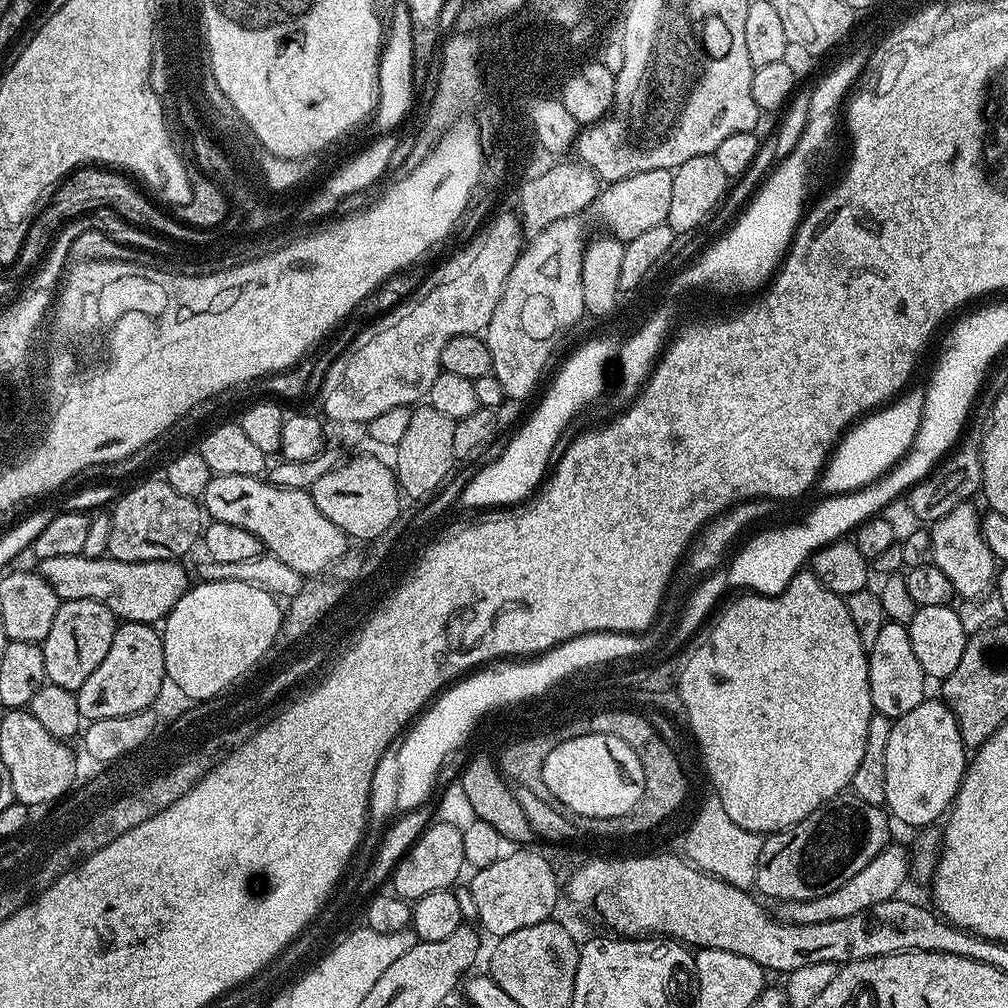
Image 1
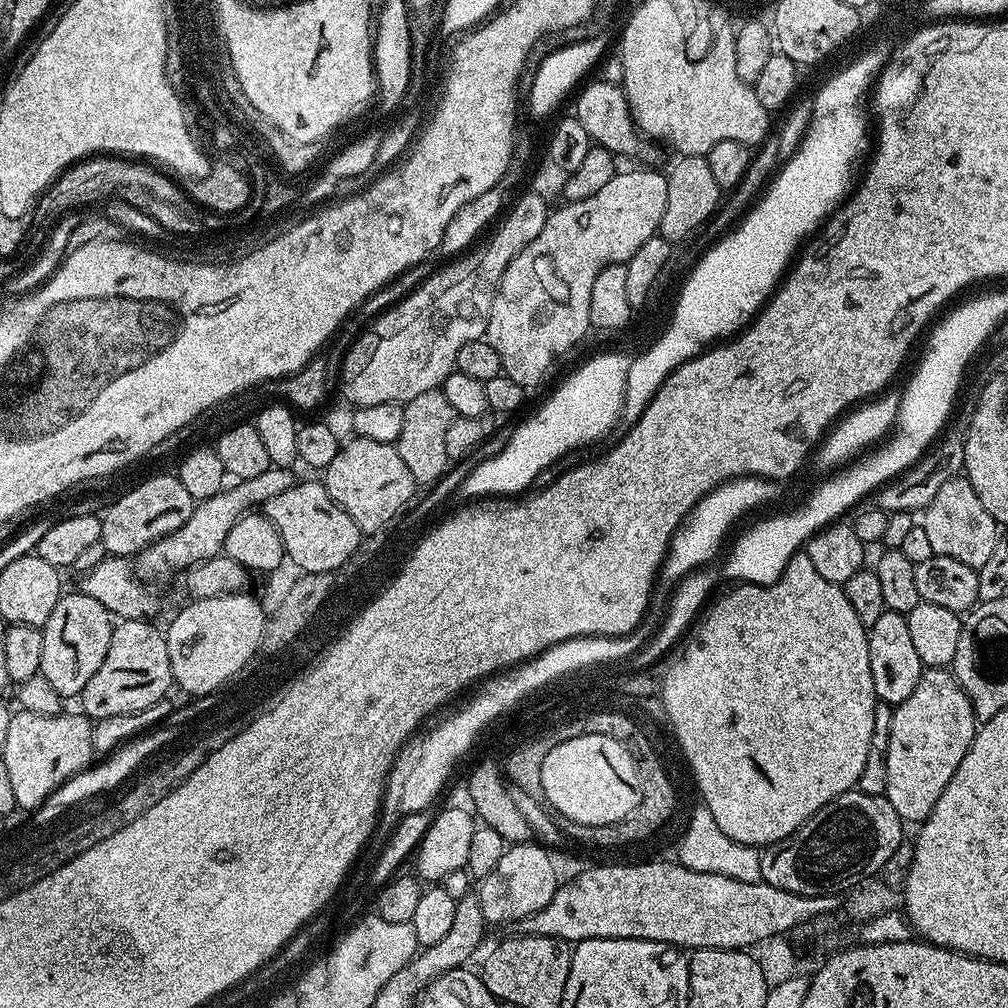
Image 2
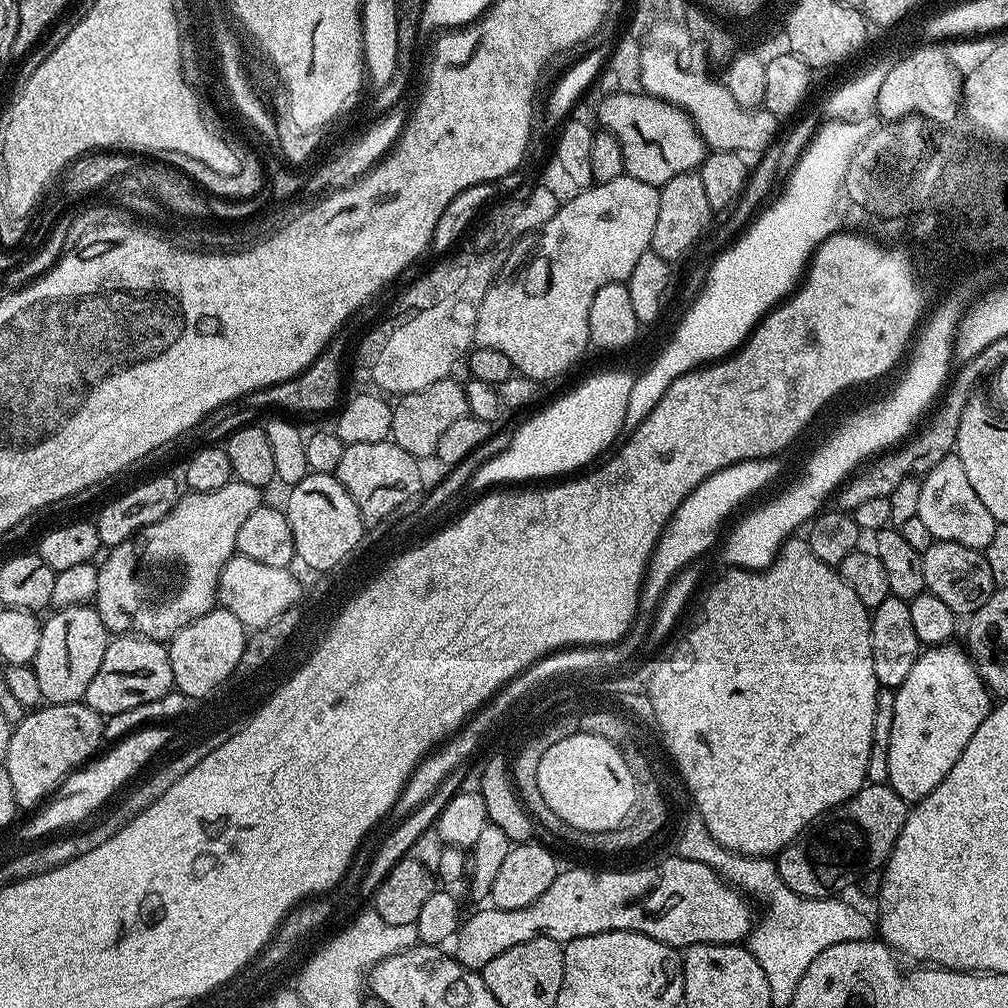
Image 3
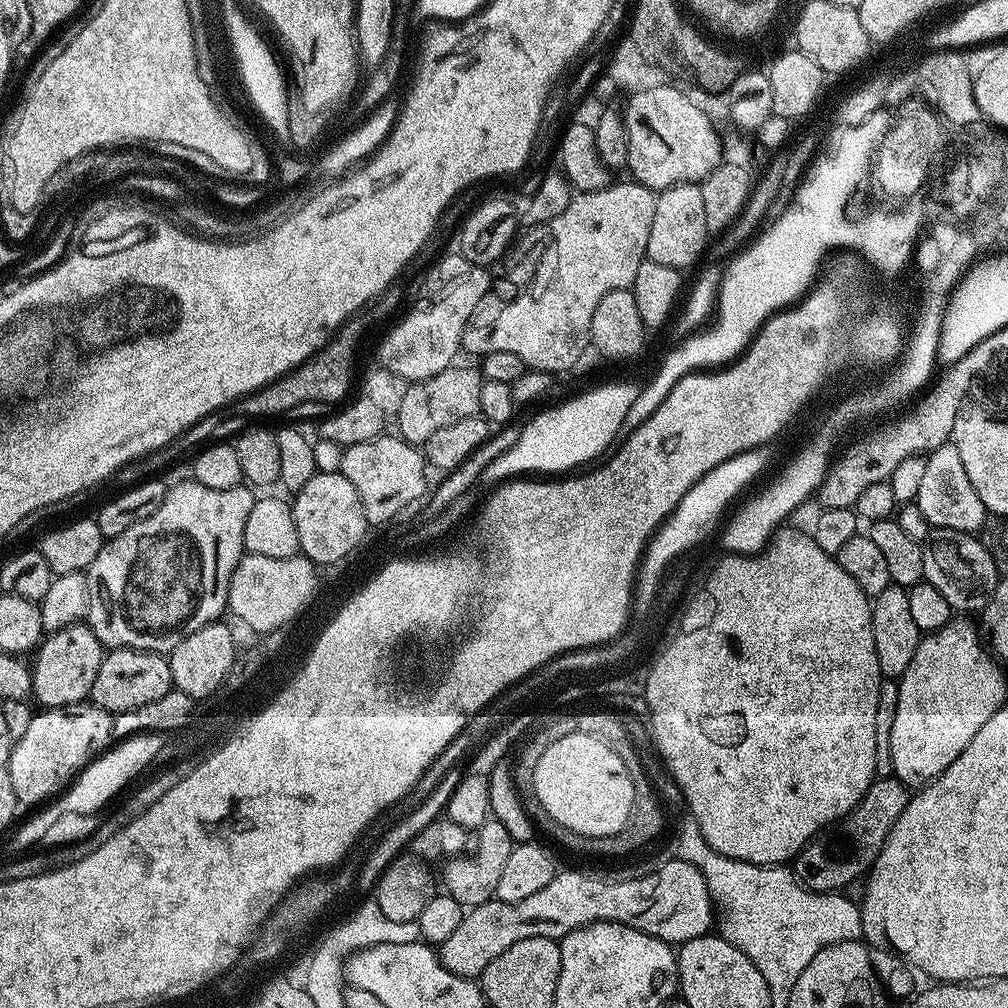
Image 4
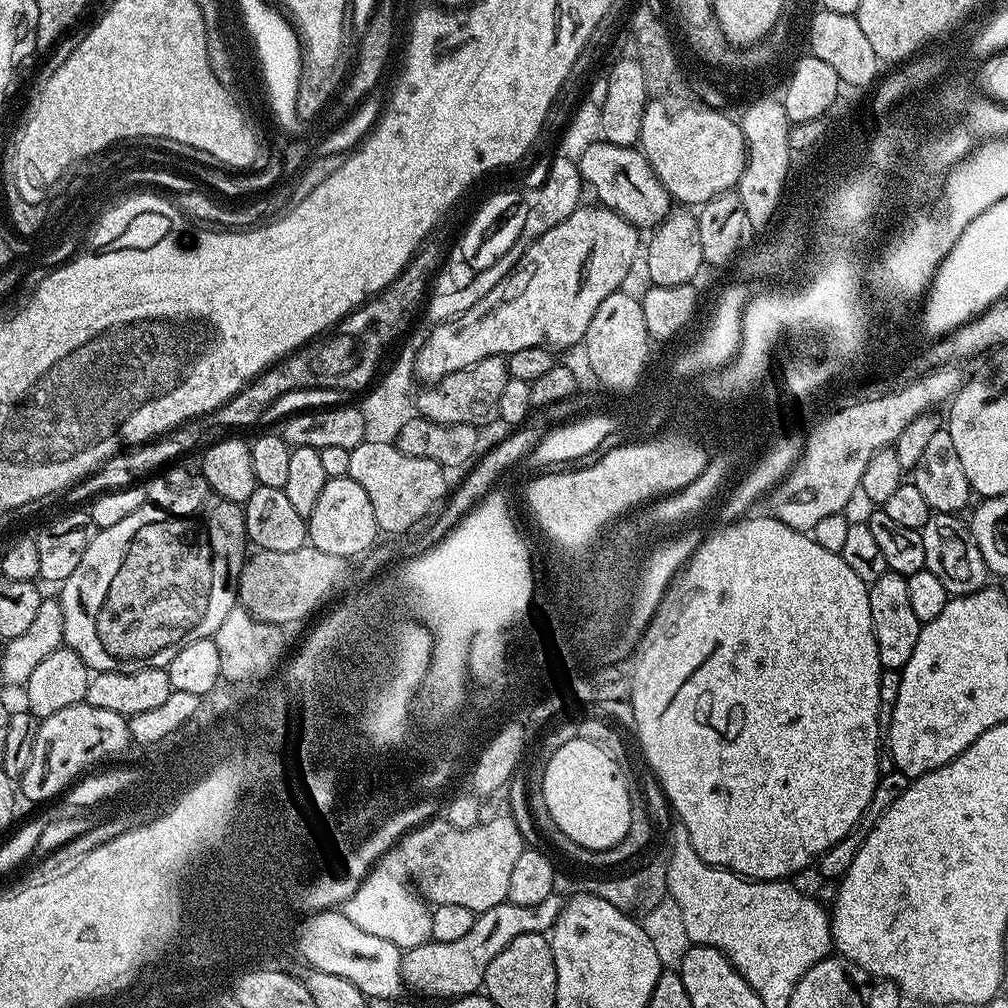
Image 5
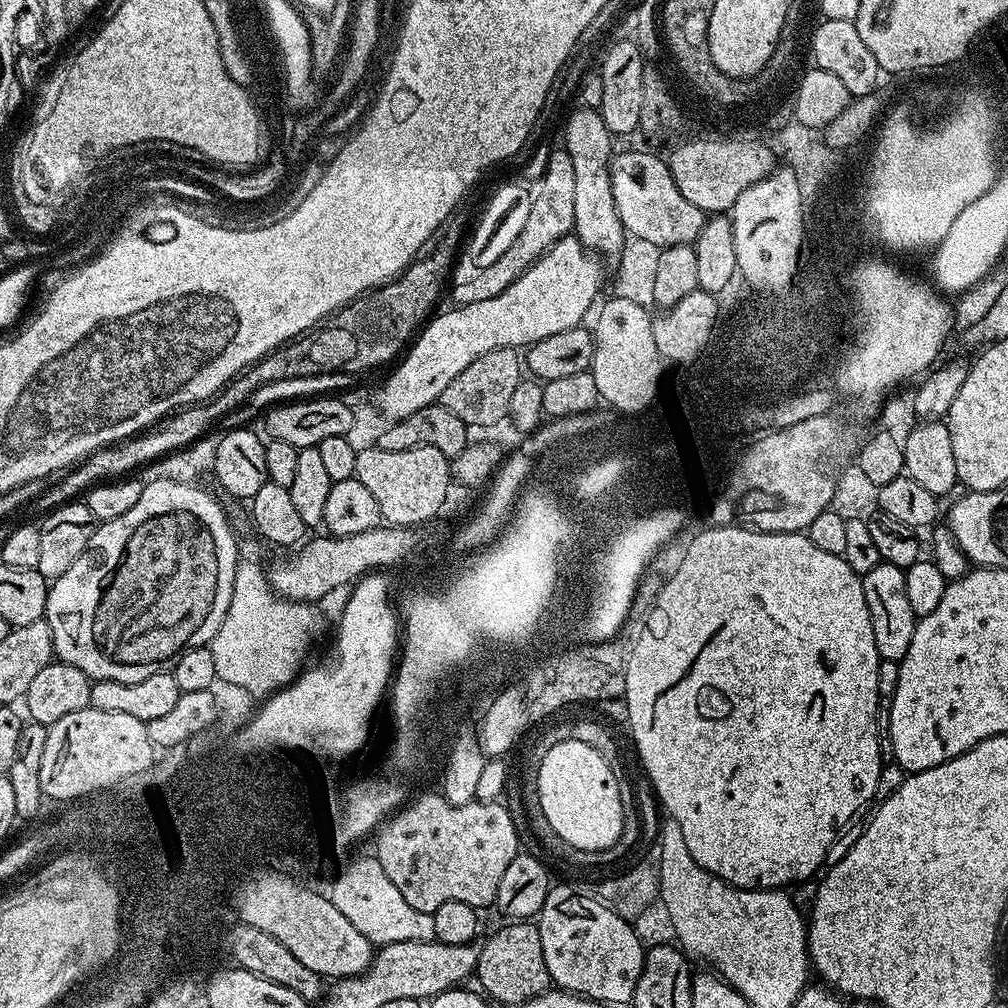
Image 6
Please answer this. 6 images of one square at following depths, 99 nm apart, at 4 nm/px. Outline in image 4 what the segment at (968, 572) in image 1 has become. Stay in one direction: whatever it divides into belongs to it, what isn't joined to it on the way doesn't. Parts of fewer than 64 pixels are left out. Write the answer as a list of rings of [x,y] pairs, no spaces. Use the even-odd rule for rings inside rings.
[[[951,442],[927,453],[926,474],[922,477],[922,486],[918,486],[914,502],[922,510],[922,514],[926,514],[933,529],[950,528],[976,534],[980,532],[978,530],[984,524],[984,516],[986,517],[982,498],[978,498],[978,490],[974,490],[974,485],[966,474],[966,466],[962,466],[962,458]]]

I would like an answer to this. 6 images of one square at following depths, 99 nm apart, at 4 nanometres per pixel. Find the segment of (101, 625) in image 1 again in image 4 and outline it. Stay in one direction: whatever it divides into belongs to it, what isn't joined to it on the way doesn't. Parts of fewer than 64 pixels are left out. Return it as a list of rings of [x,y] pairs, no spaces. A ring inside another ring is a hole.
[[[75,622],[67,628],[53,631],[39,645],[40,653],[36,656],[36,665],[31,665],[32,690],[35,703],[50,708],[67,708],[87,701],[92,694],[94,678],[98,678],[98,666],[103,662],[105,651],[92,639],[91,632],[83,623]]]

